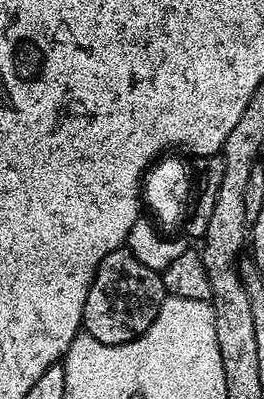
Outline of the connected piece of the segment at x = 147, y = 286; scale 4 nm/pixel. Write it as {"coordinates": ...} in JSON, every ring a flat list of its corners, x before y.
{"coordinates":[[126,249,106,253,94,273,94,281,88,290,84,306,83,330,102,345,122,345,138,338,158,317,166,292,161,272,146,269,138,257]]}

